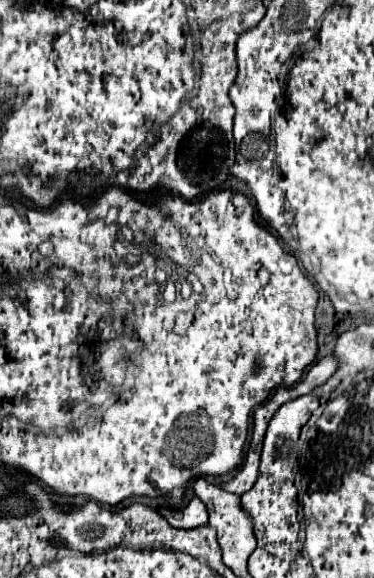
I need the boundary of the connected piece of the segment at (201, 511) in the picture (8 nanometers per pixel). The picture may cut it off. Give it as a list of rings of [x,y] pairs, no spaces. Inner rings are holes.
[[[192,498],[188,502],[188,506],[182,506],[180,510],[178,508],[162,508],[160,512],[174,528],[190,530],[190,528],[208,524],[208,510],[198,498]]]

